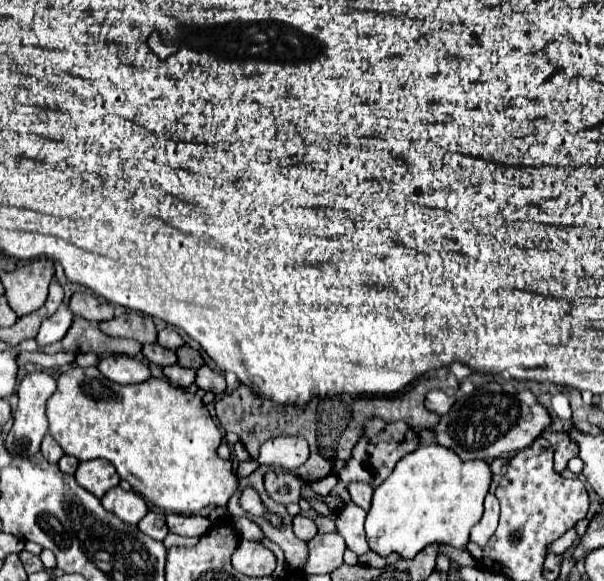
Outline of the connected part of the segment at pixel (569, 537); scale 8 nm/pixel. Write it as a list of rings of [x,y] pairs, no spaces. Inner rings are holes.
[[[574,527],[568,529],[558,541],[554,541],[554,543],[550,545],[550,553],[566,553],[566,551],[572,547],[572,543],[576,541],[576,537],[578,537],[576,529],[574,529]]]

